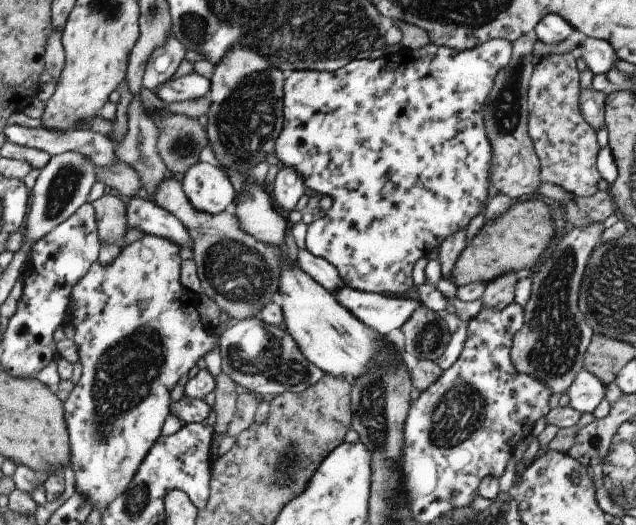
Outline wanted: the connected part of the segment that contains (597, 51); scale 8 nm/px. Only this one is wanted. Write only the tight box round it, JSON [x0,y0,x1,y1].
[572,36,619,74]

